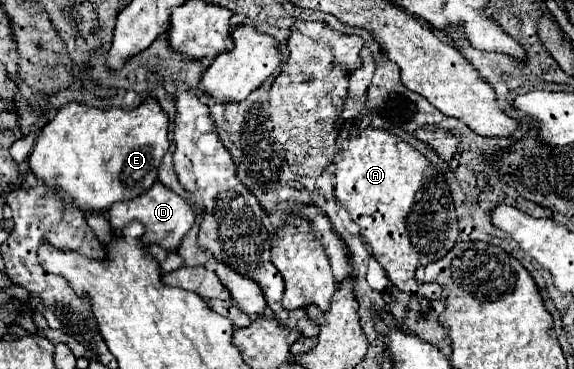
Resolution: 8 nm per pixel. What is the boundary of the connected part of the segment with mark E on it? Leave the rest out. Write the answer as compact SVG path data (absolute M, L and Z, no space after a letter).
M154 97L144 99L138 109L132 111L118 107L98 109L80 101L72 101L64 105L56 117L40 131L28 163L42 183L60 185L66 193L70 193L72 203L82 211L106 211L116 201L128 201L152 187L152 183L158 179L158 167L168 147L168 115Z

